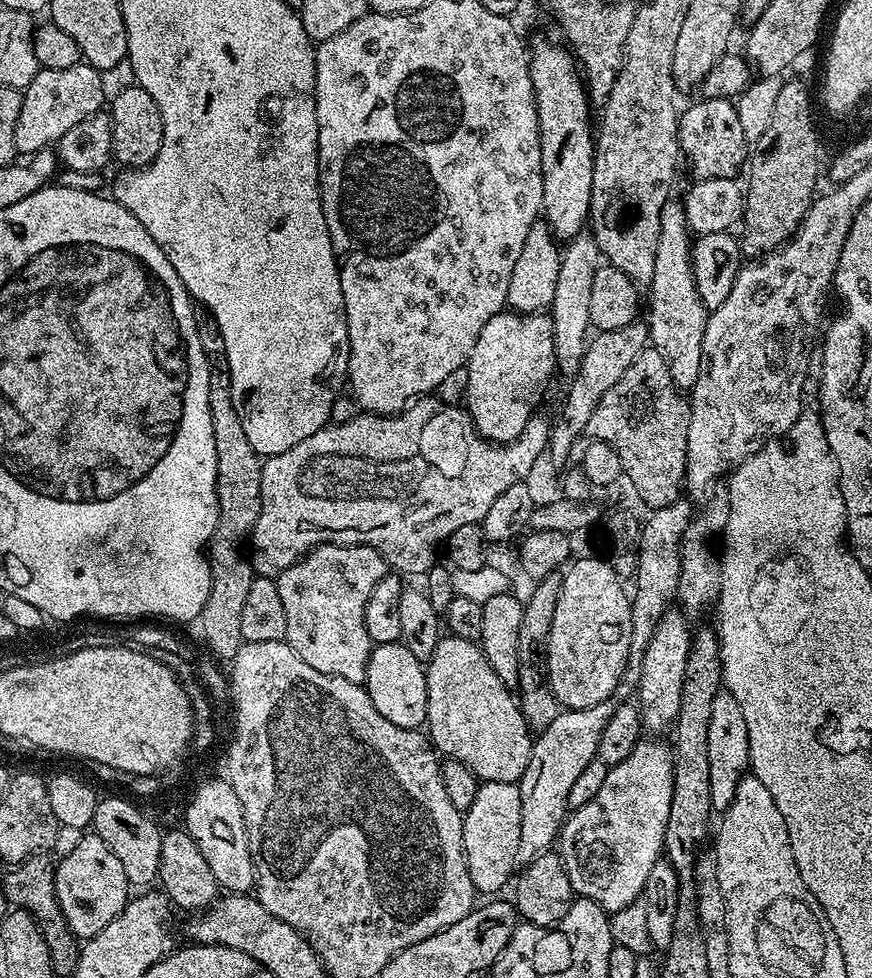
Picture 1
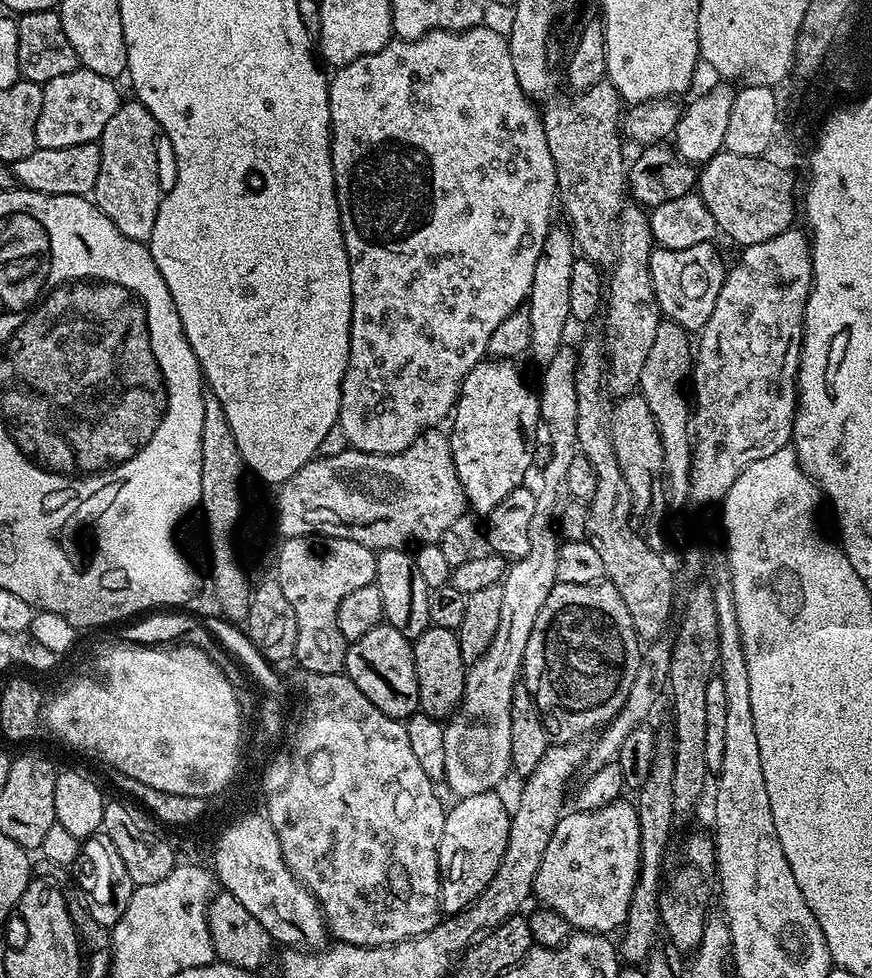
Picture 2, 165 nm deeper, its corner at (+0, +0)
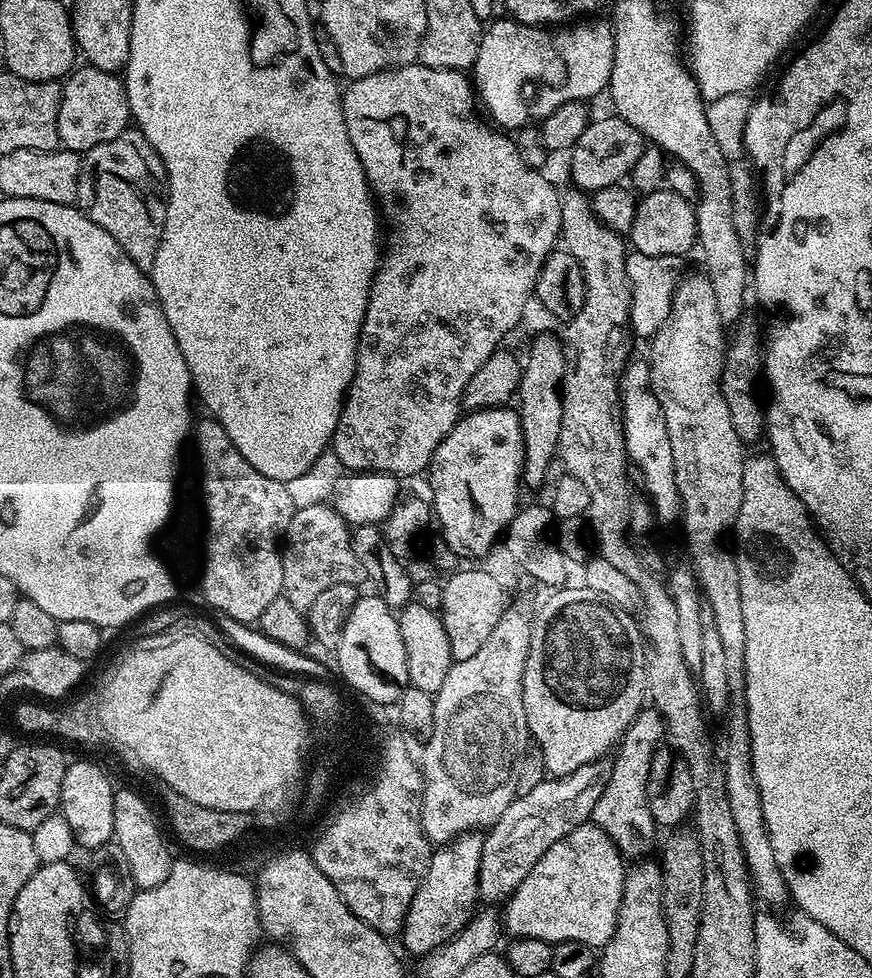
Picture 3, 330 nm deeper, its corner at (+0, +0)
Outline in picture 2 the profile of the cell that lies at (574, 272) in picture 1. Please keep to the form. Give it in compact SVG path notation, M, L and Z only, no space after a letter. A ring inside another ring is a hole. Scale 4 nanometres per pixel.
M561 346L554 358L543 365L538 388L538 420L548 431L552 449L548 461L540 472L540 488L535 489L536 505L530 522L530 550L520 560L507 565L500 589L502 612L498 614L498 628L494 638L478 659L467 665L464 674L464 692L460 703L447 717L444 724L446 742L446 766L443 783L453 792L453 797L482 794L499 789L504 775L509 775L510 762L510 702L512 692L518 686L524 667L526 642L530 642L530 630L538 619L542 602L557 584L556 566L562 540L558 535L563 503L568 496L566 469L578 454L576 430L578 428L578 396L576 394L576 365L578 352L575 347Z

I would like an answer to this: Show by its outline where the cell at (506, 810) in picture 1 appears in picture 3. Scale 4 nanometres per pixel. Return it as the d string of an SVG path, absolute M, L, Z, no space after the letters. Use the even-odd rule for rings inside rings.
M479 831L466 832L463 836L457 836L452 843L437 847L431 853L428 869L422 878L420 889L414 894L414 902L410 902L410 910L402 929L404 948L413 952L416 958L423 958L426 953L450 942L473 917L480 895L478 874L483 845L484 836Z

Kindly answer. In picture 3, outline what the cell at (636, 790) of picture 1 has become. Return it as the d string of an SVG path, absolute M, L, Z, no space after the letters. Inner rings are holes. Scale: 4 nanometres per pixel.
M591 822L578 826L566 834L538 862L534 870L517 886L502 908L502 928L512 938L538 938L547 944L586 944L593 950L603 949L614 934L618 910L622 902L622 886L626 861L597 824Z

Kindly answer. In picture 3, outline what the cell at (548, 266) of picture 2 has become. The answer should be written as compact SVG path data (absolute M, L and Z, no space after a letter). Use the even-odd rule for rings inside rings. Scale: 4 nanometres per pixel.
M559 335L540 336L532 344L532 349L522 360L520 387L518 389L518 411L524 443L524 470L522 480L525 485L536 488L548 476L548 467L557 459L562 430L562 402L560 383L564 377L564 349Z

